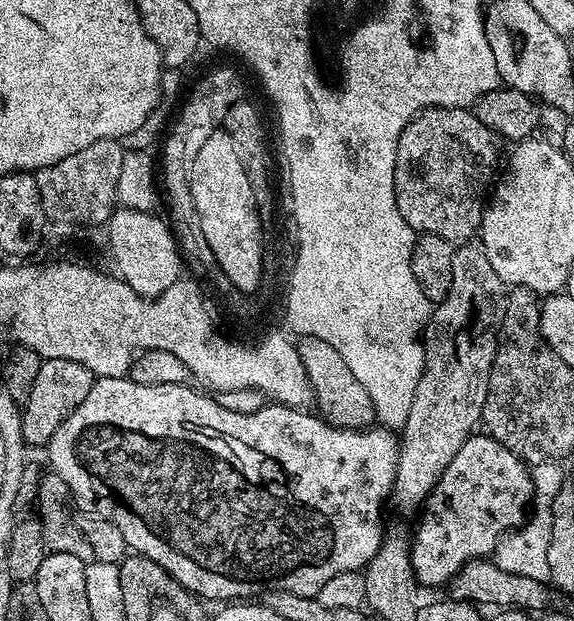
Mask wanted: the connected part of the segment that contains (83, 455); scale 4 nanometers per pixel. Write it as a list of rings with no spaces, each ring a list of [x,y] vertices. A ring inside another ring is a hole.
[[[105,376],[96,379],[92,383],[89,394],[85,394],[85,402],[81,402],[81,406],[77,406],[77,410],[73,410],[73,414],[69,414],[69,418],[65,418],[65,422],[61,422],[61,426],[57,426],[57,430],[51,435],[50,442],[45,446],[45,452],[51,459],[50,467],[65,482],[65,486],[69,486],[72,497],[82,512],[89,513],[97,520],[104,520],[113,526],[117,526],[117,530],[121,530],[121,538],[125,538],[128,549],[132,553],[149,558],[153,562],[157,562],[157,566],[161,566],[165,572],[170,574],[174,580],[179,583],[182,588],[187,588],[195,596],[202,598],[204,601],[223,600],[219,602],[239,602],[244,598],[259,598],[265,592],[284,592],[285,594],[301,594],[302,596],[316,597],[325,582],[331,578],[337,578],[338,575],[346,572],[362,573],[367,567],[367,563],[375,556],[385,531],[385,523],[383,524],[383,504],[388,503],[391,490],[395,487],[395,471],[397,470],[397,462],[399,461],[400,441],[397,439],[394,431],[388,430],[382,426],[370,426],[365,429],[357,428],[335,428],[327,423],[318,415],[310,416],[310,411],[300,410],[298,408],[288,408],[285,404],[268,403],[266,406],[258,408],[252,416],[249,414],[237,414],[233,410],[225,410],[221,406],[217,406],[217,402],[209,394],[203,396],[199,393],[198,387],[190,388],[189,386],[173,386],[172,384],[162,384],[161,386],[145,386],[141,382],[133,382],[127,376]]]

